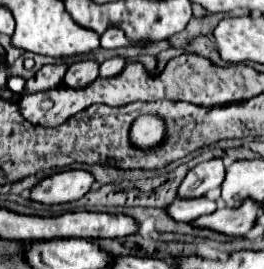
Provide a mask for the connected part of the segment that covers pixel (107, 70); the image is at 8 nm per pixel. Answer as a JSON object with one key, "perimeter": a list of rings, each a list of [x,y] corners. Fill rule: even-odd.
{"perimeter":[[[111,58],[101,64],[99,74],[101,74],[101,78],[113,78],[113,76],[121,74],[123,68],[125,68],[125,58]]]}

